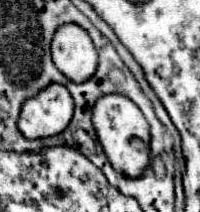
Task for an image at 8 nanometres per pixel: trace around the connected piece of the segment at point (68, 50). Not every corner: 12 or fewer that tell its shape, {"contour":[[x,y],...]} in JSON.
{"contour":[[59,26],[55,66],[71,82],[97,70],[97,50],[81,26]]}

